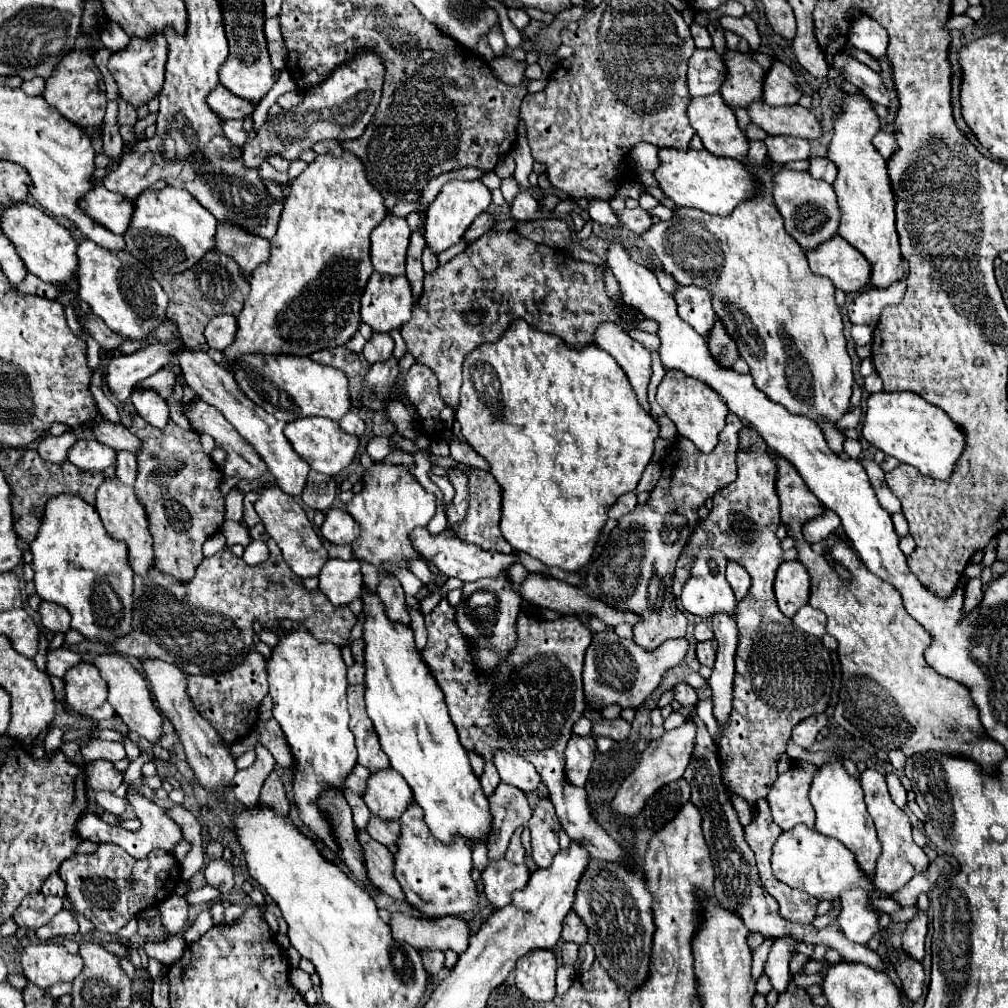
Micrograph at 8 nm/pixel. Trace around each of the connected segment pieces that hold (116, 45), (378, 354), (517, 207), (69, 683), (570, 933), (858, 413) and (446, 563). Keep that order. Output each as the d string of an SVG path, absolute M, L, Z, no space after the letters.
M107 21L107 25L101 31L101 41L103 41L103 45L107 49L119 51L119 49L123 49L123 47L129 45L129 35L125 35L125 31L121 31L119 23Z
M373 335L365 343L365 347L361 351L361 355L371 365L373 363L379 363L379 361L387 361L391 357L391 353L393 353L393 339L391 339L391 335Z
M519 191L511 201L511 215L517 221L531 221L537 215L537 201L533 199L533 195L527 191Z
M77 663L65 673L63 681L67 703L77 713L97 721L111 719L115 715L111 703L107 701L107 683L101 679L95 665Z
M575 911L567 913L561 939L563 941L575 941L579 945L583 945L587 941L587 927L585 927L585 923L581 923L581 917Z
M861 406L855 407L847 412L836 424L843 431L845 429L856 428L862 417L863 410Z
M421 527L421 529L413 529L409 539L413 539L413 547L417 547L417 553L423 561L433 563L445 577L457 577L465 583L477 581L481 577L497 577L517 561L517 557L513 553L503 555L503 553L493 551L493 549L485 551L481 547L473 547L473 543L465 543L465 541L457 539L457 535L453 535L451 529L445 529L437 535L431 535L427 531L427 527Z

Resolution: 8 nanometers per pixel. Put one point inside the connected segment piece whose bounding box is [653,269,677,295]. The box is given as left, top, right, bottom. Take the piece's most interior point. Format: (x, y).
(667, 283)

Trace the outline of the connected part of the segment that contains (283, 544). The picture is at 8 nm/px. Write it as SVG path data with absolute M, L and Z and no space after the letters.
M267 483L261 491L261 497L254 503L254 508L257 515L261 517L261 523L265 525L265 531L269 533L269 537L283 551L283 559L293 569L293 573L297 573L303 579L319 575L321 567L325 565L325 561L329 557L327 557L327 551L321 545L317 533L313 531L313 525L309 523L305 511L301 509L301 505L291 495L283 493L275 483Z

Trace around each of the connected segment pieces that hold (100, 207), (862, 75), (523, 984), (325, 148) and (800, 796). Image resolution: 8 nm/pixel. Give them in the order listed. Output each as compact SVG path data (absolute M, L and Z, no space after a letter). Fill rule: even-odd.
M95 183L85 197L81 199L79 207L101 227L123 235L129 227L131 215L133 215L133 201L123 199L119 193L107 191L101 183Z
M839 53L835 57L833 67L841 69L843 77L849 83L853 83L855 87L859 87L871 101L889 107L889 93L881 81L881 77L873 69L869 69L867 65L863 65L861 61L857 61L845 53Z
M529 951L515 967L517 989L533 1001L551 1001L555 997L555 955L553 951Z
M323 140L317 142L317 145L313 145L313 151L317 154L321 153L333 153L335 156L341 156L343 148L340 143L335 140Z
M797 761L789 771L779 775L775 785L771 787L767 801L771 805L773 821L783 831L793 829L797 823L805 823L809 829L815 827L815 811L807 799L815 771L815 765Z

